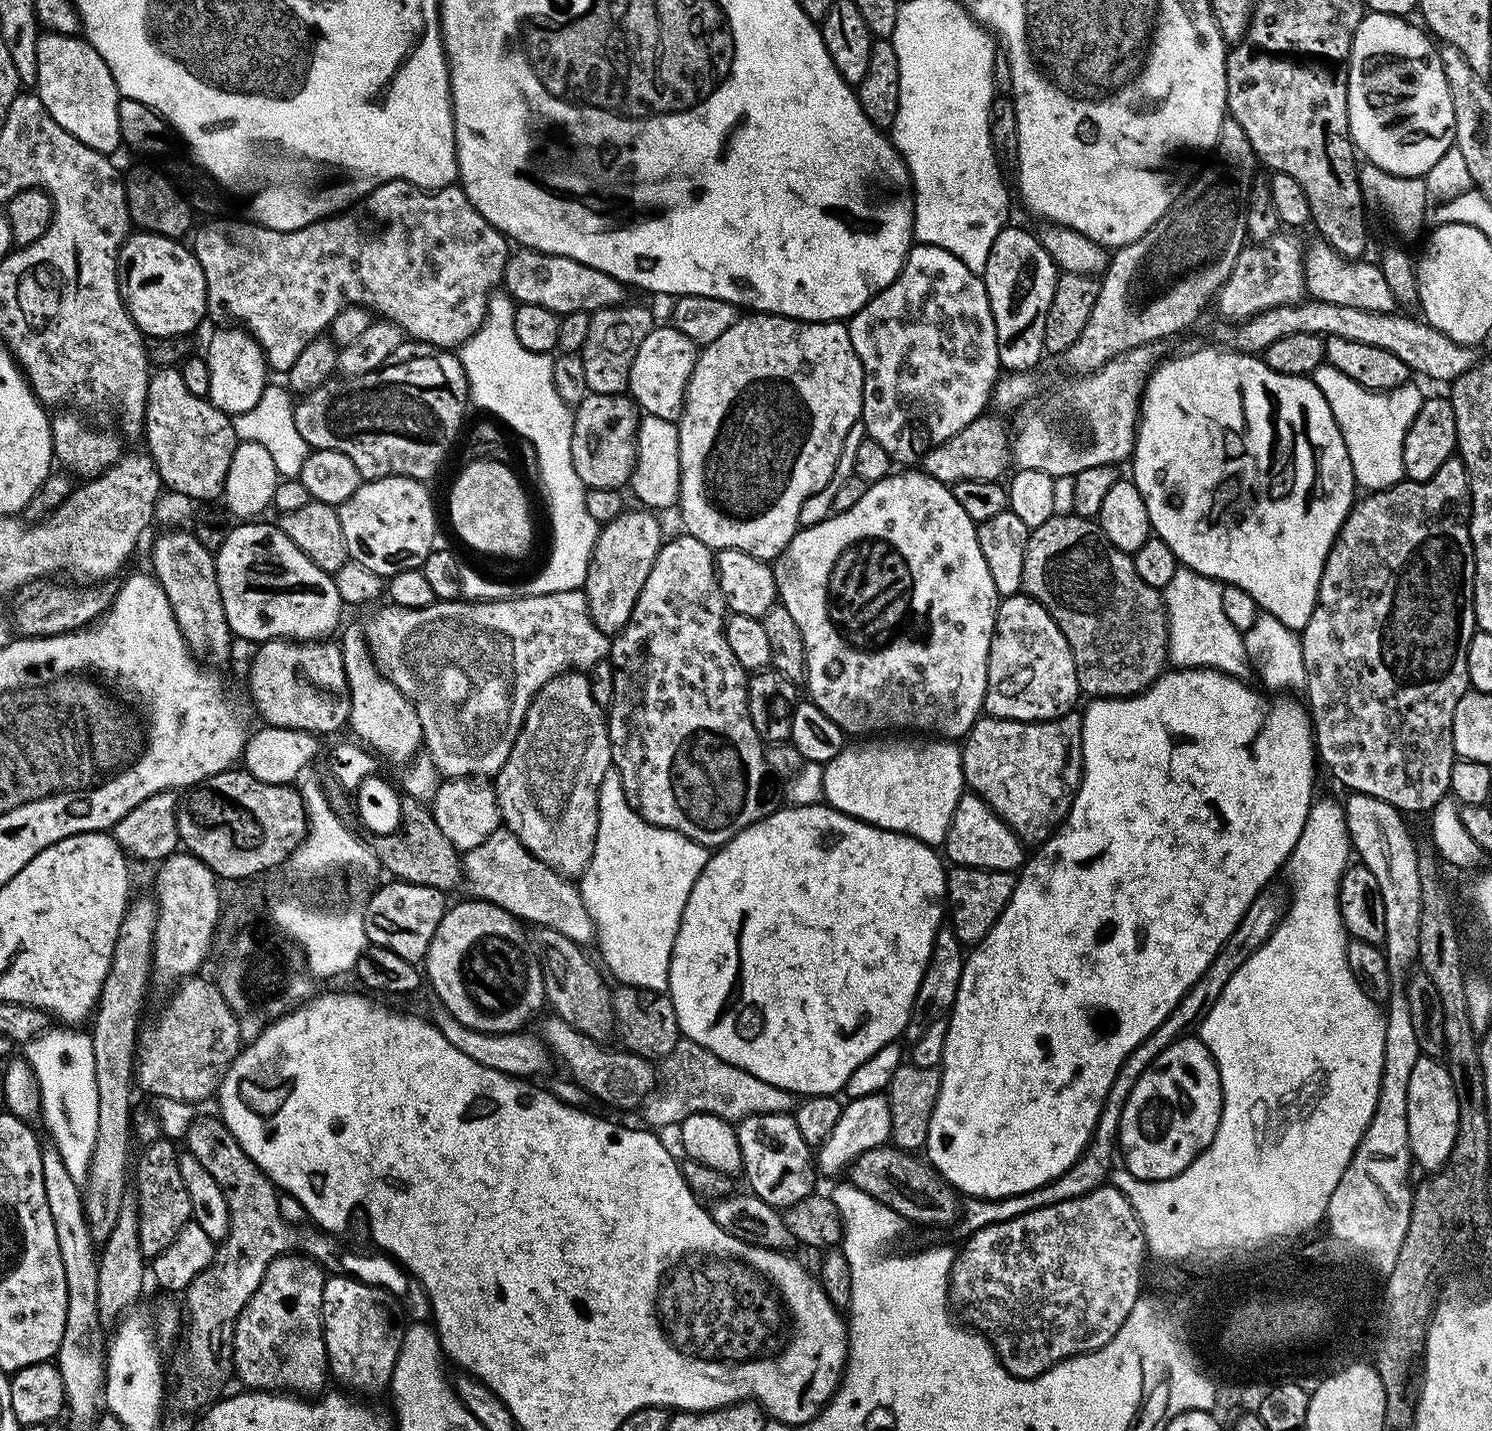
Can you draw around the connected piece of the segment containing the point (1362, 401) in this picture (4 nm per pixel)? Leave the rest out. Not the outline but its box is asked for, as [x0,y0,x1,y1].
[1310,362,1426,490]

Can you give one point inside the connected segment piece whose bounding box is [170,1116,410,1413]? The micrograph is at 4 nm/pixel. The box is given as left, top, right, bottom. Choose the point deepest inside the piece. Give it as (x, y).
(258, 1234)

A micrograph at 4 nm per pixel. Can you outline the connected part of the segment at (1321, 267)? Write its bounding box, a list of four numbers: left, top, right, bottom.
[1304,239,1396,312]

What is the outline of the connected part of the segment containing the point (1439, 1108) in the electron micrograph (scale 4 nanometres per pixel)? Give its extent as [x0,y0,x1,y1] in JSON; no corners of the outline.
[1406,1055,1458,1170]

